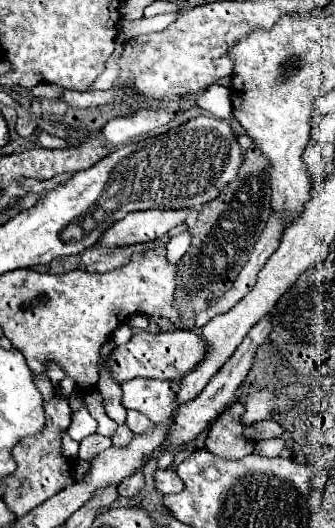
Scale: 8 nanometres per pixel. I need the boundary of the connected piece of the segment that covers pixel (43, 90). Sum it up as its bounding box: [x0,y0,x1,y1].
[34,84,63,99]

